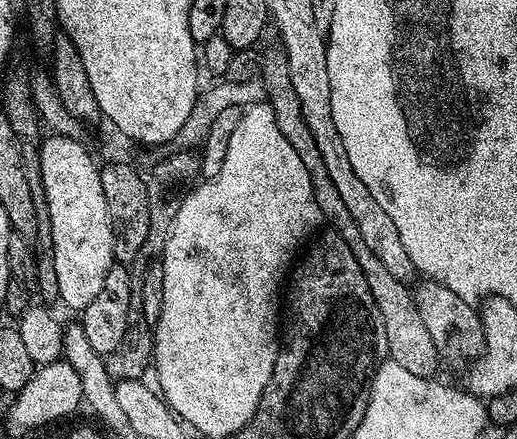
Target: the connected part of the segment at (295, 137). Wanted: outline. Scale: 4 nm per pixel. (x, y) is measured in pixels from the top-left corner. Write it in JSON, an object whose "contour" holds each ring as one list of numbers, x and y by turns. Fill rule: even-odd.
{"contour":[[280,47,267,50,260,58,259,65,259,80,265,86,268,104,272,105,275,111,275,123,279,123,279,131,283,131,283,139,287,139,287,143,291,143,291,147,295,147,295,155,299,155,299,159,303,159,303,167,307,167,307,175,311,175,315,203,319,203,322,218,326,222,330,221,333,224,330,226,347,243,347,247,351,247,351,251,367,279,367,287,371,287,375,307,379,307,379,315,383,319,383,331,387,331,388,360,399,363,399,367,411,371,411,375,426,379,432,378,437,365,439,366,435,339,431,339,431,331,427,331,427,327,423,323,423,315,419,315,419,307,414,294,410,290,408,293,405,290,406,284,395,279,395,275,391,275,391,271,387,271,387,267,383,267,383,263,379,263,375,251,371,251,371,247,367,247,363,235,359,235,357,221,351,219,351,211,347,211,347,203,343,203,343,195,339,195,335,183,331,181,331,175,327,175,323,155,319,155,319,147,315,143,311,127,305,122,301,104,295,95,295,87,291,87,291,73,287,71,285,50]]}

